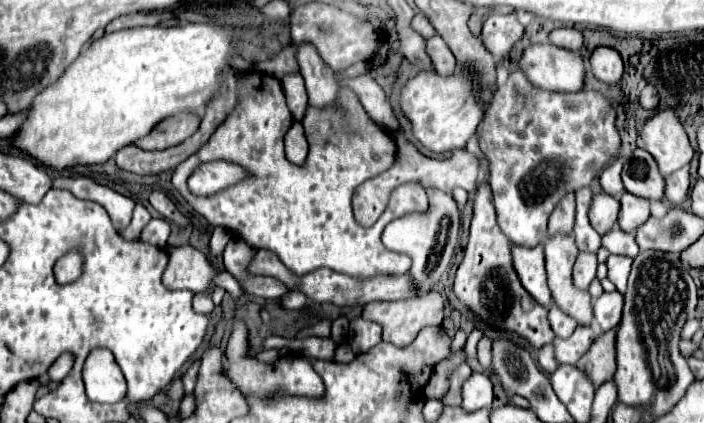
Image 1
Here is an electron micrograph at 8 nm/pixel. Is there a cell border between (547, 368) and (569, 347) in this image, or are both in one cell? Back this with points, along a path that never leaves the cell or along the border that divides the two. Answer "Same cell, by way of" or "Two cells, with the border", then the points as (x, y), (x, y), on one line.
Two cells, with the border (551, 343), (551, 347), (553, 347), (554, 349), (554, 358), (559, 362), (559, 364)

